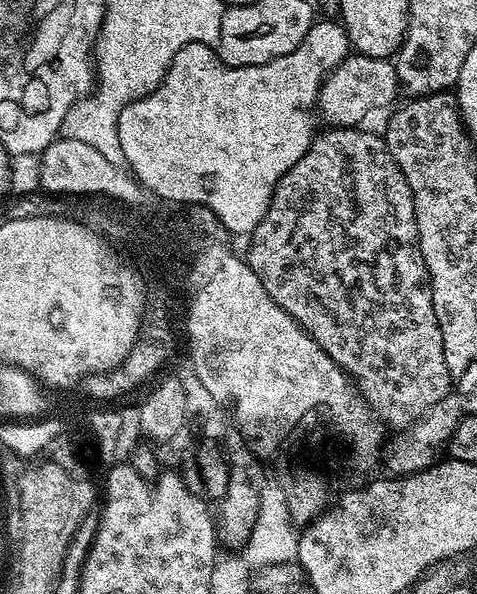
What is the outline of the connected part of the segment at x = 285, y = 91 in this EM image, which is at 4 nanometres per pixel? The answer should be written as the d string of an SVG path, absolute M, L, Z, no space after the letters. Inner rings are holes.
M320 19L314 26L309 30L309 34L305 34L305 38L301 42L301 46L297 46L297 50L293 50L289 54L285 54L281 58L277 58L276 60L270 60L269 62L265 62L264 64L258 64L257 66L245 66L244 68L229 68L226 64L223 63L222 60L219 59L216 49L214 47L208 46L206 44L190 44L188 48L184 48L182 52L179 53L176 61L175 61L175 84L163 84L161 92L175 92L175 108L183 114L183 116L191 116L191 140L199 140L199 154L201 154L201 196L207 196L207 200L203 203L202 207L206 209L206 211L211 211L210 214L216 221L219 221L226 227L229 231L234 232L236 236L244 236L246 237L248 234L254 232L255 227L259 225L261 222L261 218L265 218L265 214L267 213L267 205L271 202L271 196L275 193L275 188L279 184L279 180L283 177L292 166L301 159L303 155L306 154L308 150L311 148L311 142L315 139L317 135L317 127L315 128L315 120L317 121L317 112L316 108L319 102L319 87L322 86L323 81L326 80L327 75L332 72L339 63L343 60L347 59L349 55L349 45L347 43L347 32L343 28L342 23L336 22L335 24L331 20L323 20Z

